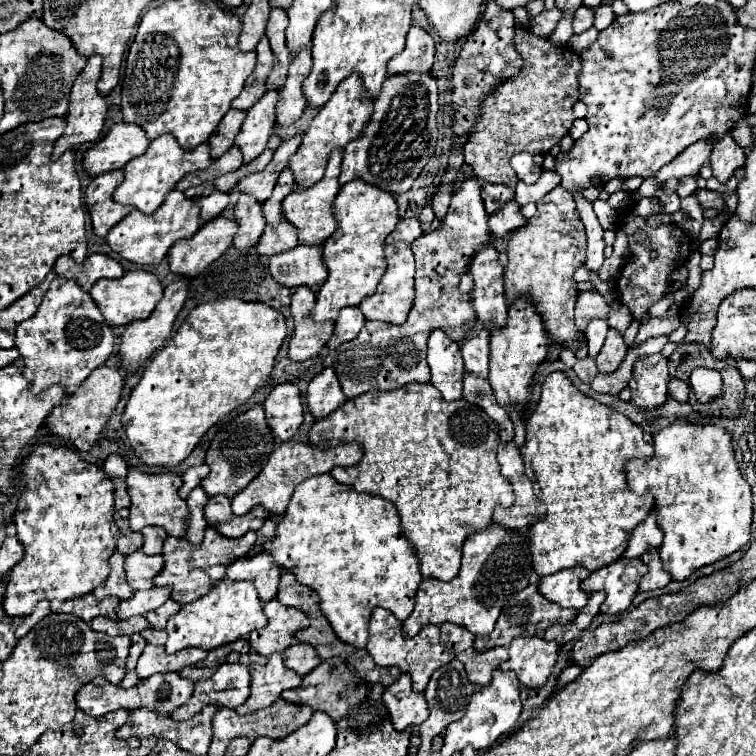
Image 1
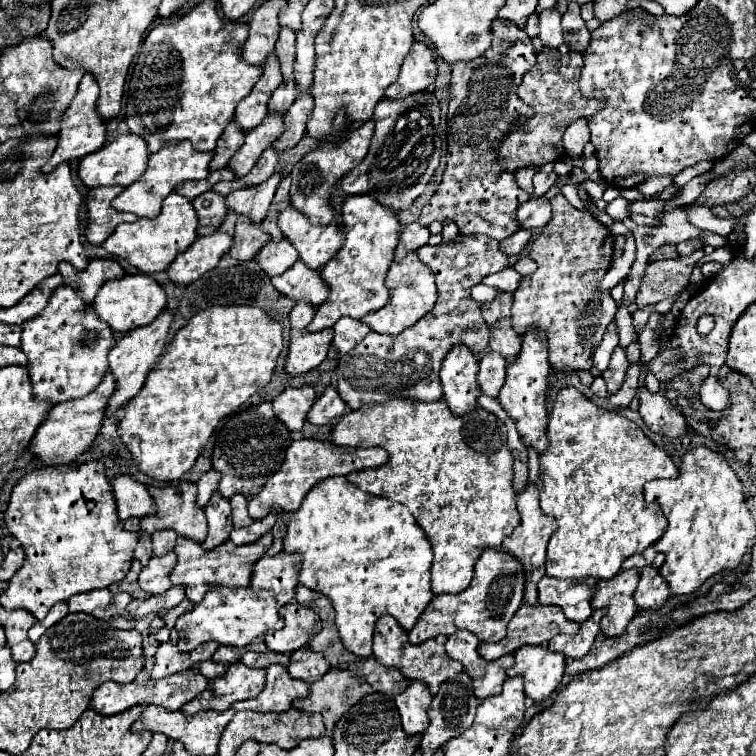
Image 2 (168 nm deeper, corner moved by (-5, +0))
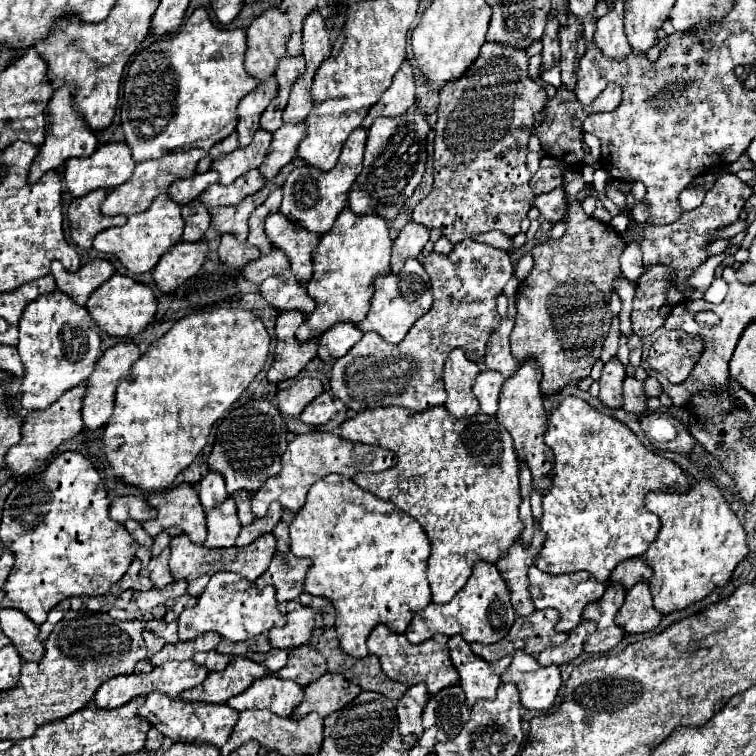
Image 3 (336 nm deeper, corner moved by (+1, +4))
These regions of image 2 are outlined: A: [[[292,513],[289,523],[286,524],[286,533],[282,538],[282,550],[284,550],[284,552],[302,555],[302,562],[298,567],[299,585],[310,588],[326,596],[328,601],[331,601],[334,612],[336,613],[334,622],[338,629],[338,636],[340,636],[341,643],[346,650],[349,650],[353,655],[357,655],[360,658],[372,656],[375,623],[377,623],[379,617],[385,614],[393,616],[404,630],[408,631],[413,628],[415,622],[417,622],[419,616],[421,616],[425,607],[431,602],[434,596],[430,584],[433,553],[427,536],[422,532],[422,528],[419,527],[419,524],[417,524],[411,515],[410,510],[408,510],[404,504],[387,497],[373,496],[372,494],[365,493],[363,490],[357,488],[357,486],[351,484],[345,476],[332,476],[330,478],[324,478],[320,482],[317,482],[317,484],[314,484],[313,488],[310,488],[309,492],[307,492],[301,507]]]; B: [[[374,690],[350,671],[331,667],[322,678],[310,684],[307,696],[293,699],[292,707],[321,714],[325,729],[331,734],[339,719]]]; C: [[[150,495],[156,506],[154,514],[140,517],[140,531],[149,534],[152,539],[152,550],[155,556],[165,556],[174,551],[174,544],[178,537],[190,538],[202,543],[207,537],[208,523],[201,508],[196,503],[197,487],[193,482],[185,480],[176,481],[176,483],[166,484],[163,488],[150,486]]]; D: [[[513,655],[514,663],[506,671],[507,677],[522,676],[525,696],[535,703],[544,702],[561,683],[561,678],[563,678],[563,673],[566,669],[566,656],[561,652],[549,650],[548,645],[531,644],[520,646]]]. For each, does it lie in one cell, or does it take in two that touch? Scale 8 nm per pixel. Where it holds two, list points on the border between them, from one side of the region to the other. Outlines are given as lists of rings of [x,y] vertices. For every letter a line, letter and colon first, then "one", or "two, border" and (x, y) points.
A: one
B: one
C: two, border (149, 534), (157, 529), (170, 528), (178, 536)
D: one

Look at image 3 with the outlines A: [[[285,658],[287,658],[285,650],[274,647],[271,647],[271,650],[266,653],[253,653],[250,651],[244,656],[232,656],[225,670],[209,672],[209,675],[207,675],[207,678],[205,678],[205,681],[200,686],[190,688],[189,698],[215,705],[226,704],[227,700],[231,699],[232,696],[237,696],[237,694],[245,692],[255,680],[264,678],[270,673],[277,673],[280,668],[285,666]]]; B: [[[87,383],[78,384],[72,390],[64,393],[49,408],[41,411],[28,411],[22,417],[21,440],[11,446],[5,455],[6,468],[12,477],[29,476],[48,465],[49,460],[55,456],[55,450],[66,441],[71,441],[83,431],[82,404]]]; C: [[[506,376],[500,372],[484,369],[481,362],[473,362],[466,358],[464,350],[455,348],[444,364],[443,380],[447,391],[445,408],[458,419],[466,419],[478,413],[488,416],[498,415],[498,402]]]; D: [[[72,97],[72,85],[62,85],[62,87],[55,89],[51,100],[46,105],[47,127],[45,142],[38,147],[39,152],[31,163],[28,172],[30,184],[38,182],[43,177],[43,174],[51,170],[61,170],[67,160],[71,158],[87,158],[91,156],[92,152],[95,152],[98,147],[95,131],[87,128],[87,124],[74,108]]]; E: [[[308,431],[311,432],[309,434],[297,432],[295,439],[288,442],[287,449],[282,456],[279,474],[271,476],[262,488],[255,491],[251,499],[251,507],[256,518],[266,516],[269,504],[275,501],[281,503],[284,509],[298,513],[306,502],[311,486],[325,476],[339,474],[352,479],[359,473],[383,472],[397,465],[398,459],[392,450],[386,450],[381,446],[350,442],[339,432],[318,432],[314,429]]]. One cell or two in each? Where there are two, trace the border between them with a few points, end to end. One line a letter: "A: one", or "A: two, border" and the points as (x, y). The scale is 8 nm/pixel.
A: two, border (246, 656), (256, 660), (269, 673)
B: one
C: two, border (483, 368), (474, 380), (471, 388), (478, 401), (480, 412)
D: one
E: one

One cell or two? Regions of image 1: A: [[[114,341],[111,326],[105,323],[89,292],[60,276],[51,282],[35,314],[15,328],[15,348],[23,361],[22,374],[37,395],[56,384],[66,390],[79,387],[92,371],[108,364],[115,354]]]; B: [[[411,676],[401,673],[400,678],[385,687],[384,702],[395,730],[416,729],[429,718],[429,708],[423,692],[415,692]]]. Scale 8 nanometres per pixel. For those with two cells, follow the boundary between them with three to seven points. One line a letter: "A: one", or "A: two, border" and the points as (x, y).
A: one
B: one

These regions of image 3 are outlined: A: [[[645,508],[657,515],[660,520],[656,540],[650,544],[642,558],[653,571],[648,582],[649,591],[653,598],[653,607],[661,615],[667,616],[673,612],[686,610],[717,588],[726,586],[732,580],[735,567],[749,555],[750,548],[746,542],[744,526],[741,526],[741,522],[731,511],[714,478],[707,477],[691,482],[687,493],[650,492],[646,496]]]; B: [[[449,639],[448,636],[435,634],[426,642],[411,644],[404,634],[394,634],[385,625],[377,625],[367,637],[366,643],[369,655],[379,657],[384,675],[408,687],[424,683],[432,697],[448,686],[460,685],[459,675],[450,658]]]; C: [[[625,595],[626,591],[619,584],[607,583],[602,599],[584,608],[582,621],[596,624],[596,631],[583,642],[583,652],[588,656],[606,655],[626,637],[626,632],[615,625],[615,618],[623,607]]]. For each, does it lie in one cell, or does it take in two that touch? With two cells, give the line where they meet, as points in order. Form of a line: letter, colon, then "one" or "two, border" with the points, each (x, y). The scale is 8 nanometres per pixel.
A: one
B: one
C: one

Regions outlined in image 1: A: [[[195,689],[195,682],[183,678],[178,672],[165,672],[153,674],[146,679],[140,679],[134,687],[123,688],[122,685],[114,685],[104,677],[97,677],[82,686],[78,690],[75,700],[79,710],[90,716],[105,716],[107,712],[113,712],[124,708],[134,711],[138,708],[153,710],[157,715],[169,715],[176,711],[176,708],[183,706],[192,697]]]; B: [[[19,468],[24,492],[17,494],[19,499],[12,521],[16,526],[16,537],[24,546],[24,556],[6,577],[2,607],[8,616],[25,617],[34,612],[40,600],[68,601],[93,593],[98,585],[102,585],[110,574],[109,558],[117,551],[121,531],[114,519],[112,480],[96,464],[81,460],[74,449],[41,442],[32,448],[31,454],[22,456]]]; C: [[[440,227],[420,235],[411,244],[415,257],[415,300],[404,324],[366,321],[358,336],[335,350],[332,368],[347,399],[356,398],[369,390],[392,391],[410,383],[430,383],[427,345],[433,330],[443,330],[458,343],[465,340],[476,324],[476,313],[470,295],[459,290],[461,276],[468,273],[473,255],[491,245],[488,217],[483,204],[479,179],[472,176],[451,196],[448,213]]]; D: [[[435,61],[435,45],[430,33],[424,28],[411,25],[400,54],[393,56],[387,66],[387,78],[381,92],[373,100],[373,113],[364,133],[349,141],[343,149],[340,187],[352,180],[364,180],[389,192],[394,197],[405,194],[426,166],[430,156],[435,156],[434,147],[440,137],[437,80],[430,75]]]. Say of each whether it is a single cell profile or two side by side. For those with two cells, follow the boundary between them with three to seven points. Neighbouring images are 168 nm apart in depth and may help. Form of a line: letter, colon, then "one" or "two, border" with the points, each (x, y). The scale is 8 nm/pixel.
A: one
B: one
C: one
D: two, border (429, 73), (400, 72), (387, 77)

